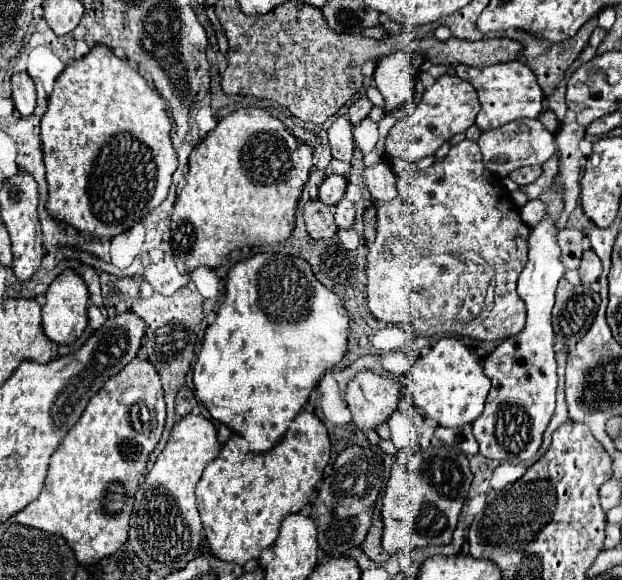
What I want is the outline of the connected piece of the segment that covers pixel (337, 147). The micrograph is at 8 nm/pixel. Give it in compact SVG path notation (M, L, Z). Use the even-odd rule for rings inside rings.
M346 116L336 118L336 122L328 128L328 142L330 142L330 150L332 150L334 158L338 158L342 162L352 160L352 152L354 152L352 126Z

